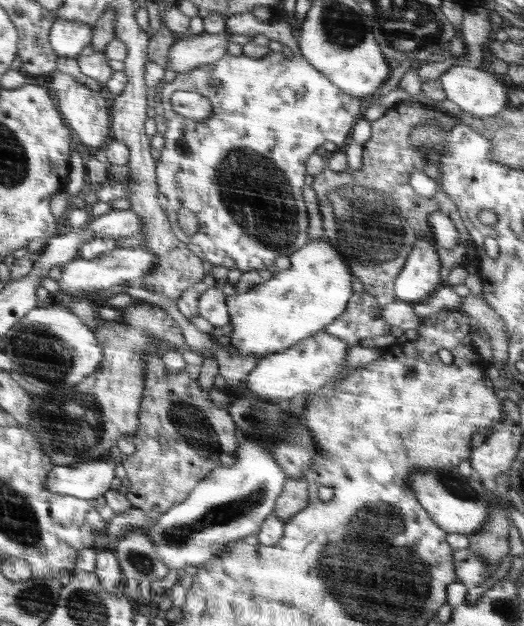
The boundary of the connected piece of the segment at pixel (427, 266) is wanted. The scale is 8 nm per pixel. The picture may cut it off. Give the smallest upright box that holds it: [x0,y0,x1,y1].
[392,240,444,303]

